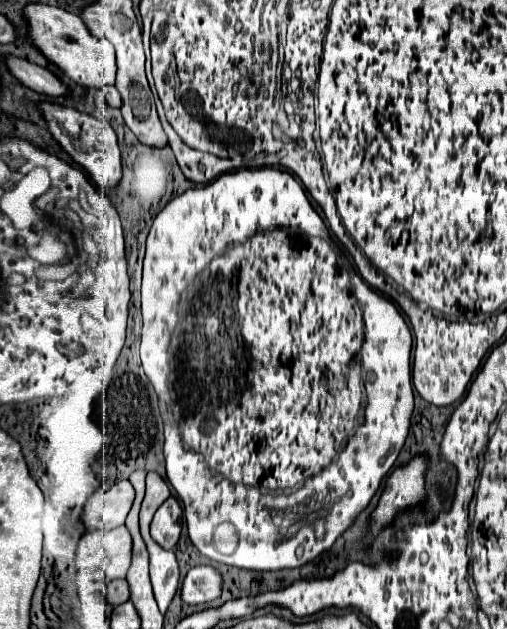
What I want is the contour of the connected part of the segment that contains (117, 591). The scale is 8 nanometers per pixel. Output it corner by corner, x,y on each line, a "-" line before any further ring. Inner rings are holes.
115,579
109,585
105,585
103,597
105,597
105,603
109,603
109,605
121,605
121,603
129,601
127,581
125,579

